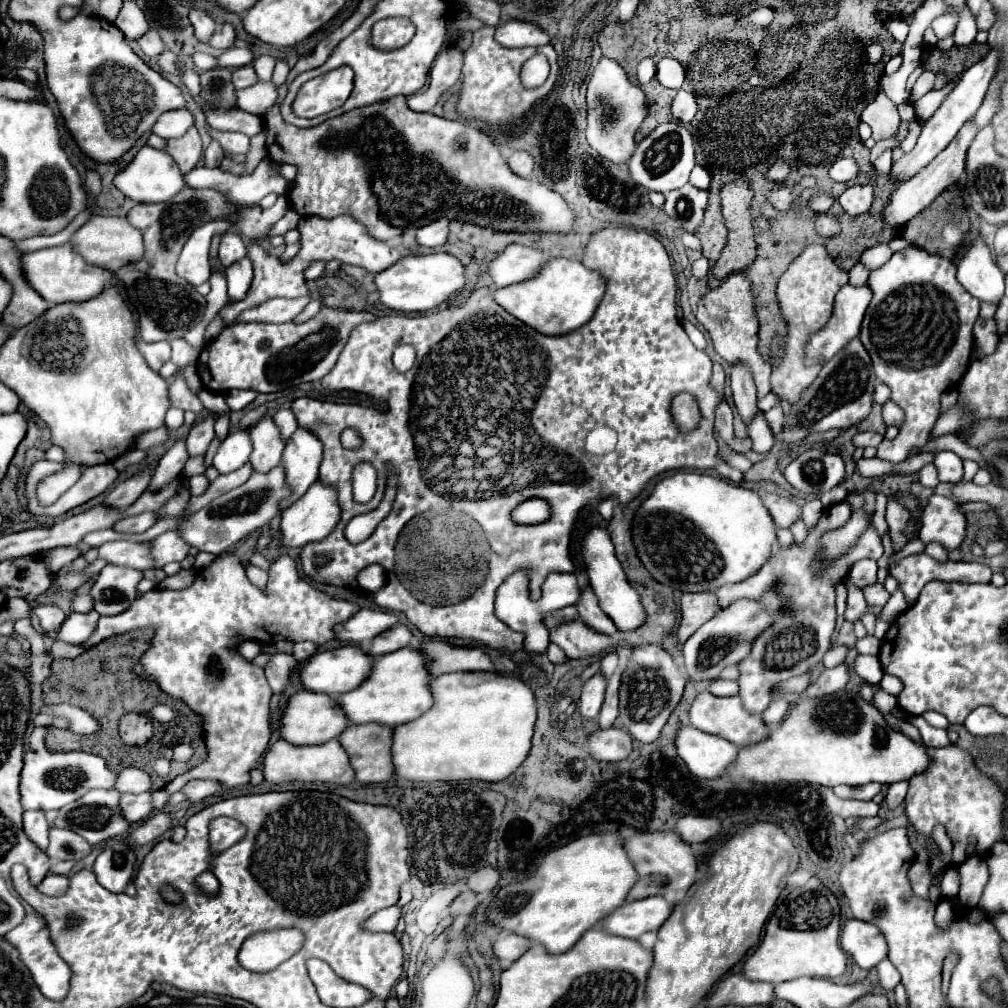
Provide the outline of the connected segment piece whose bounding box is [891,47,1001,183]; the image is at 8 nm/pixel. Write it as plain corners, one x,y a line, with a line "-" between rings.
993,47
981,61
977,61
975,65
971,65
971,67
963,73
959,85
947,95
947,99
941,103
941,107
935,111
935,115
923,123
923,129
921,129
921,135
919,135
919,139
917,139
915,149
913,149
911,153
903,155
897,163
893,163
893,169
891,169
891,179
893,179
893,181
903,183
903,181
915,177
923,167
927,167
927,165
953,141
953,137
959,133
961,125
963,125
969,117
973,117
975,111
981,107
983,97
985,97
985,93
987,93
987,87
989,87
991,79
995,77
995,73
999,71
999,65
1001,65
1001,49
995,49
995,47

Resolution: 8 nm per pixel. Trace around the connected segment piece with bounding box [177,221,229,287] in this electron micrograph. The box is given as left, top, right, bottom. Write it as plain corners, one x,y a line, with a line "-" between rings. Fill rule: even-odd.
209,221
203,223
203,227
197,227
189,241
185,243
179,261
177,261
177,275
189,281
191,285
201,285
209,281
211,267
209,267
209,245
215,233
221,233
223,229
229,229
229,223
225,221

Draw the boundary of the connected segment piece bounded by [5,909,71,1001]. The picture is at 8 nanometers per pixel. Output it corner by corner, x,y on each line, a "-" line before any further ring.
27,909
27,919
15,927
15,931
9,931
5,935
7,941
11,941
19,953
21,953
21,959
23,963
29,967
35,983
39,985
39,989
43,991
43,995
47,999
53,999
53,1001
61,1001
65,999
65,995
69,993
69,979
71,979
71,969
69,965
59,957
57,949
53,947
51,939
49,939
49,929
47,929
47,921
35,911
35,909

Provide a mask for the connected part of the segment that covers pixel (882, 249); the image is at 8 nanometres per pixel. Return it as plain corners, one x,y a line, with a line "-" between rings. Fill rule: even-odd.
877,245
877,247
871,247
867,249
863,255
861,255
861,263
867,267
867,269
877,269
881,267
883,263
887,263
887,259
893,255
893,251
889,249
889,245

